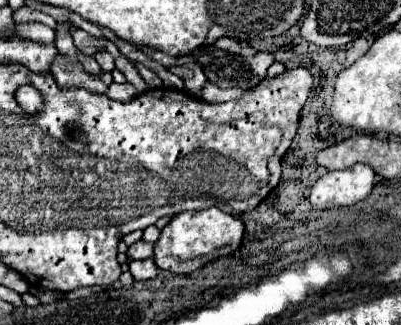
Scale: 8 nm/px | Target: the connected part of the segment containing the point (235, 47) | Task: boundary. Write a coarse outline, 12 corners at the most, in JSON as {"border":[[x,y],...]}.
{"border":[[223,37],[213,44],[211,50],[221,49],[241,54],[239,41]]}

